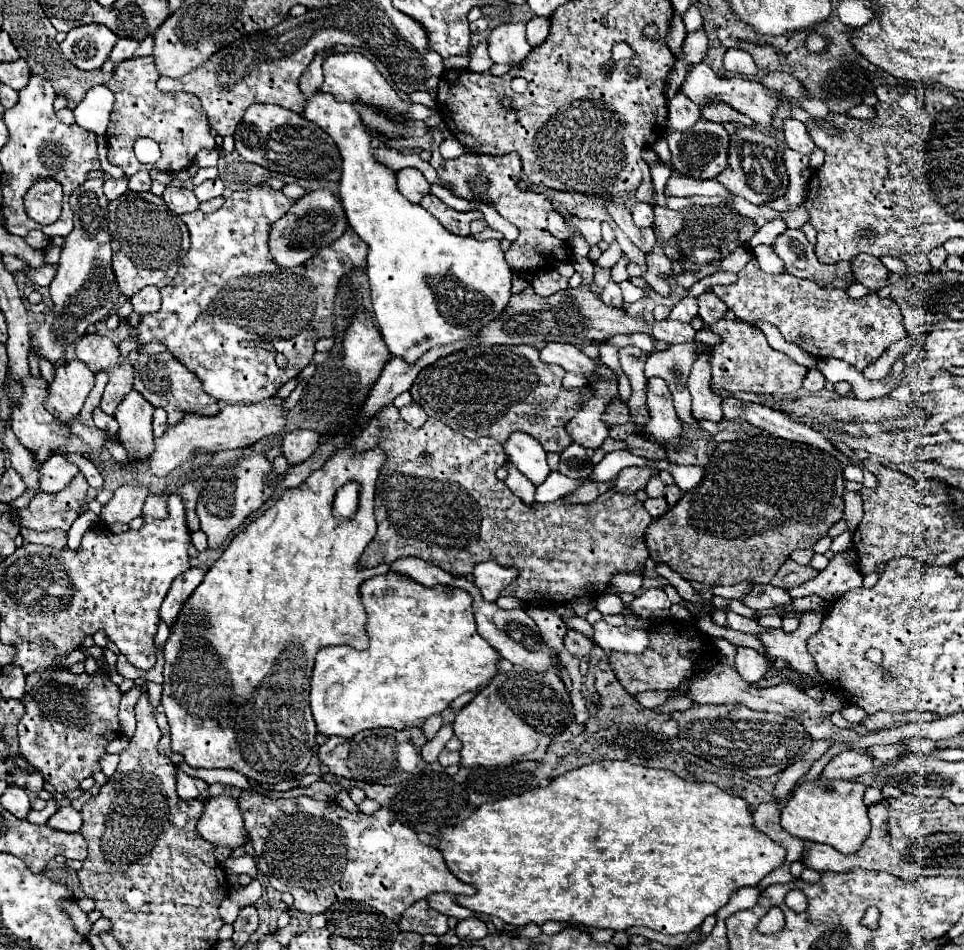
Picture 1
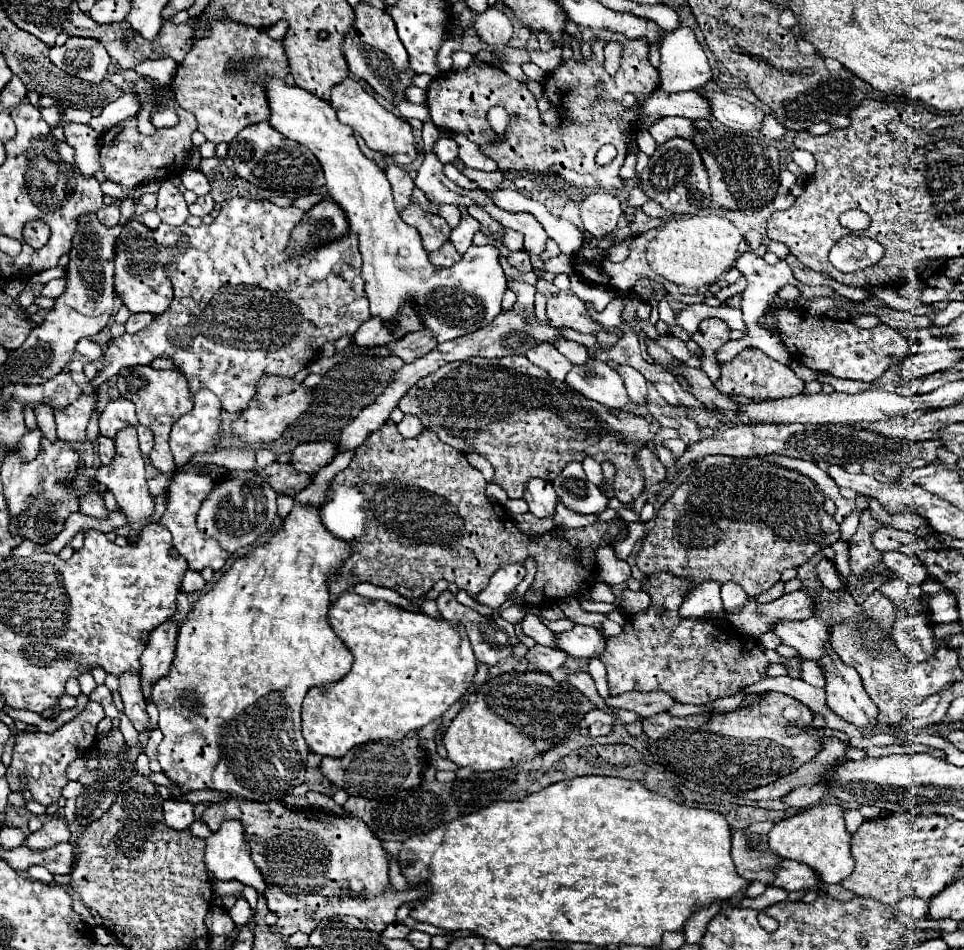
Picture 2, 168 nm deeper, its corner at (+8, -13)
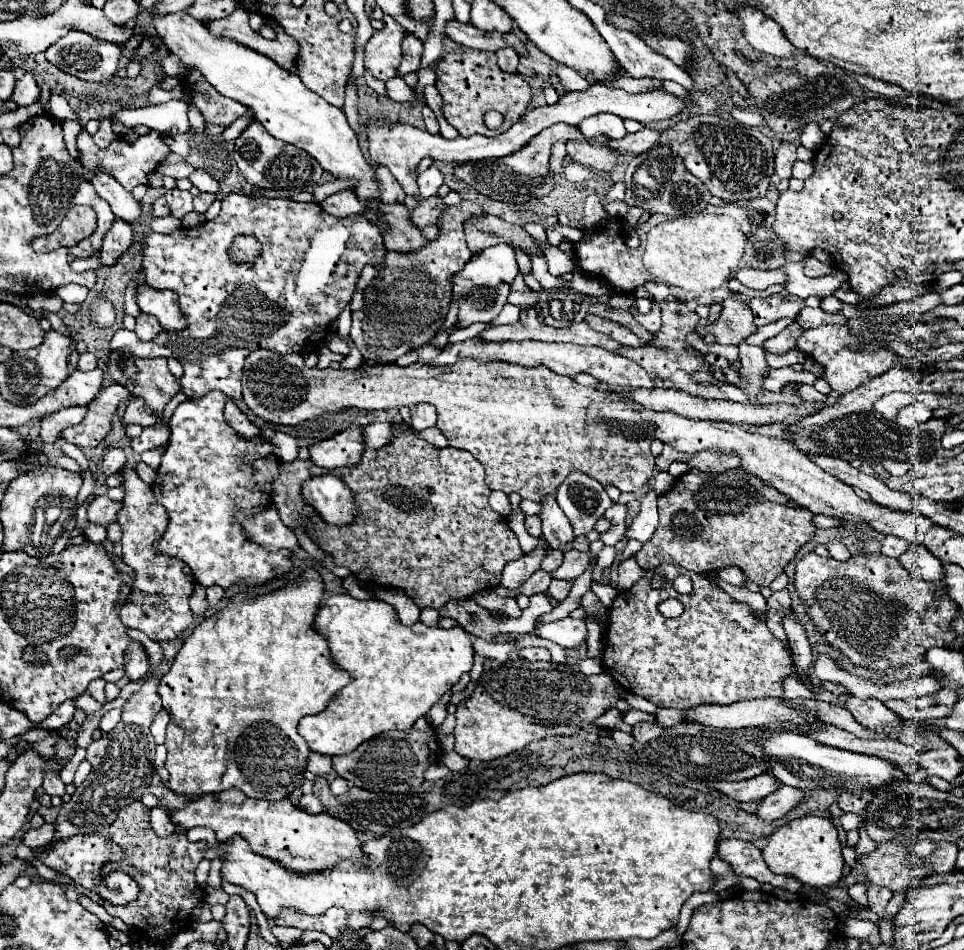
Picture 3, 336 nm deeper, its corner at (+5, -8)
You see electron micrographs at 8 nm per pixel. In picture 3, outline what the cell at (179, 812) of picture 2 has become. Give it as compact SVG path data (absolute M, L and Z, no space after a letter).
M150 808L150 826L154 832L158 832L160 836L170 836L176 832L176 824L172 824L168 810L166 808Z

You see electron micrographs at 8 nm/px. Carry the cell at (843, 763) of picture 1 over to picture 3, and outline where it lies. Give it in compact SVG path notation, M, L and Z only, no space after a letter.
M782 786L780 790L768 794L760 802L760 806L756 810L756 816L762 818L762 820L766 820L766 822L778 820L778 818L786 816L798 804L800 798L802 798L802 790L790 788L790 786Z

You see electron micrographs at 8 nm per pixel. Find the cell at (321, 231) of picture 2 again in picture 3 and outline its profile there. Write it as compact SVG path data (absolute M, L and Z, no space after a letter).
M342 190L338 194L328 196L322 204L320 204L328 214L332 216L350 216L350 214L364 214L364 210L368 208L368 202L358 200L356 194L352 190Z

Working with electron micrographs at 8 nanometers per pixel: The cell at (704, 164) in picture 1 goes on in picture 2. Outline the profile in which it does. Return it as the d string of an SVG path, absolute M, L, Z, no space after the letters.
M677 137L657 145L655 153L649 159L647 171L641 175L641 187L653 201L677 215L695 215L711 207L707 171L703 167L699 149L691 143L691 139Z

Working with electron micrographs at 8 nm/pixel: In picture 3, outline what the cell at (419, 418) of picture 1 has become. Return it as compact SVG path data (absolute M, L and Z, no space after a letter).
M418 404L410 408L412 412L412 428L414 430L424 430L436 424L436 410L430 404Z

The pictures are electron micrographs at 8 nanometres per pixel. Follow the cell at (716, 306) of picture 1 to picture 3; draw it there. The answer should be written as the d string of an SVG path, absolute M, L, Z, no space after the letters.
M728 298L722 304L720 318L712 326L706 326L702 322L696 332L700 336L714 334L718 344L740 344L750 334L756 334L758 332L758 326L754 324L752 310L748 306L742 306L742 302L738 302L734 298Z

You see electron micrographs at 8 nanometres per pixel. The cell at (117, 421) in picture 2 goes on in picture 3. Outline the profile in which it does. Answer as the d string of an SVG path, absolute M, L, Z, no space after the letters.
M134 398L124 412L124 420L122 426L128 424L140 424L140 426L152 426L158 422L158 416L152 414L152 410L146 406L146 402L142 402L142 398Z

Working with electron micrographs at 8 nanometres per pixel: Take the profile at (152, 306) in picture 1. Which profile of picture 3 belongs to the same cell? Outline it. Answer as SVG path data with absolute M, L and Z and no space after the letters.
M140 314L138 318L136 318L136 336L142 340L142 342L150 342L150 340L154 340L156 338L156 334L162 330L162 326L160 326L160 322L154 318L154 316L150 316L150 314Z

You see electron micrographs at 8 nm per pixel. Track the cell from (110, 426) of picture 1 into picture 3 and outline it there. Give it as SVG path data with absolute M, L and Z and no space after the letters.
M110 448L110 450L106 452L104 460L102 460L102 472L104 472L106 476L116 474L116 472L120 472L120 470L124 468L124 464L126 464L124 452L122 452L120 448Z

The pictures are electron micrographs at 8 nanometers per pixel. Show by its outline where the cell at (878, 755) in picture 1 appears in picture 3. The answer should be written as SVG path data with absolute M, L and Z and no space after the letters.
M760 774L742 782L712 782L710 788L738 800L738 802L754 802L754 800L762 800L768 794L772 794L778 788L778 782L768 776L768 774Z

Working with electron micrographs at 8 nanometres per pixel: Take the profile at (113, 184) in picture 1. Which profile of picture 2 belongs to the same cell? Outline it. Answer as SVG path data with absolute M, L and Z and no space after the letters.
M105 205L97 211L97 217L103 225L107 227L115 227L119 223L119 207L117 205Z

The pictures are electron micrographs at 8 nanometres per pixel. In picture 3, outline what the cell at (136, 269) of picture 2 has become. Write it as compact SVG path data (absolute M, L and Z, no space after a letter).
M142 284L138 288L138 306L144 314L156 316L164 330L184 330L186 326L178 296L172 290L154 290L148 284Z

